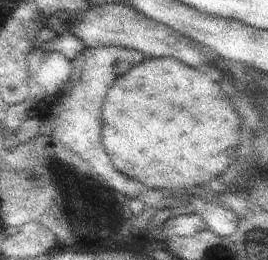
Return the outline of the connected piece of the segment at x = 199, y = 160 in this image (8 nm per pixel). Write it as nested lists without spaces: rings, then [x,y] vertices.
[[[148,57],[143,59],[139,64],[136,64],[131,70],[128,70],[123,76],[118,76],[109,90],[104,105],[102,108],[103,126],[102,126],[102,141],[110,156],[114,167],[132,179],[138,180],[145,184],[145,186],[154,189],[169,189],[174,191],[182,191],[190,189],[191,187],[198,188],[200,185],[216,184],[219,176],[234,164],[236,157],[236,150],[240,141],[240,116],[235,110],[233,103],[230,101],[230,97],[227,96],[225,90],[217,82],[213,75],[196,69],[186,62],[179,60],[175,57]]]

